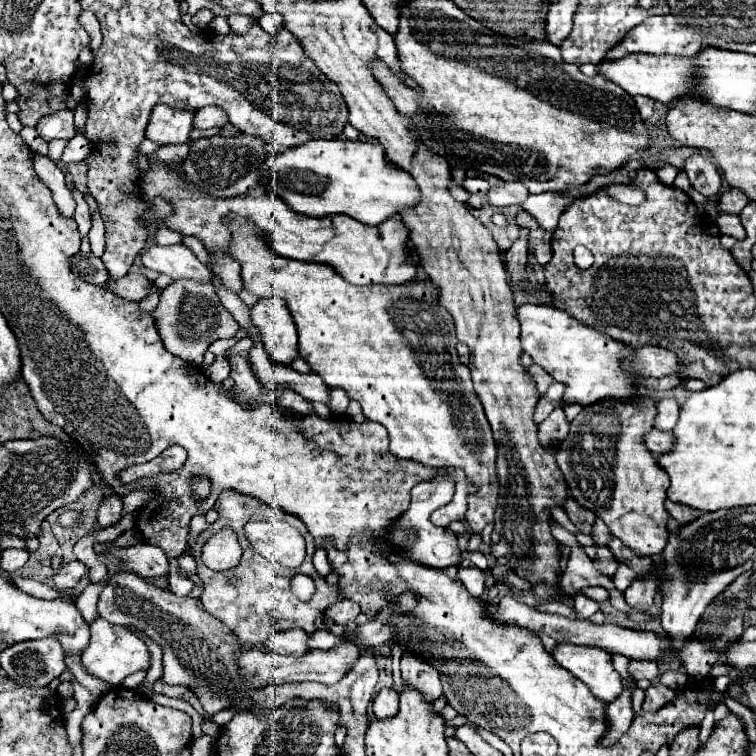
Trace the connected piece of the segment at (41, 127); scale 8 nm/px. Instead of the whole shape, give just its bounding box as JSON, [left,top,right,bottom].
[37,110,63,142]

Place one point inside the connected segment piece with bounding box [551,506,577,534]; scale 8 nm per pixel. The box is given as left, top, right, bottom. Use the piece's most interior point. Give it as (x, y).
(558, 513)

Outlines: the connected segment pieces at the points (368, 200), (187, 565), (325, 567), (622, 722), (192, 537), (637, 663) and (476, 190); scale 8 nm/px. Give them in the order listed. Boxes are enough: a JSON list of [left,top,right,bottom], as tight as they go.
[[259,140,419,224],[177,554,203,587],[313,548,331,578],[601,690,635,746],[187,514,207,546],[629,660,659,680],[461,178,489,196]]

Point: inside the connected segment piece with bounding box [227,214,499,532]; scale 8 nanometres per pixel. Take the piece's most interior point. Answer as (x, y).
(368, 340)

